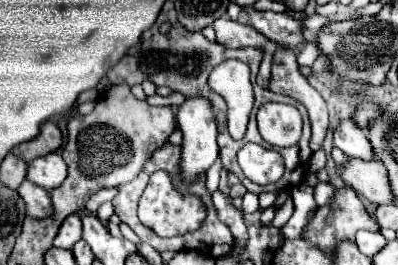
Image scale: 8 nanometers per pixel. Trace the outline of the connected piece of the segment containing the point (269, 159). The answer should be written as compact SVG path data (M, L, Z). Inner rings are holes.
M246 143L238 151L238 163L244 171L244 175L260 185L274 183L284 173L284 159L278 151L266 149L256 143Z

